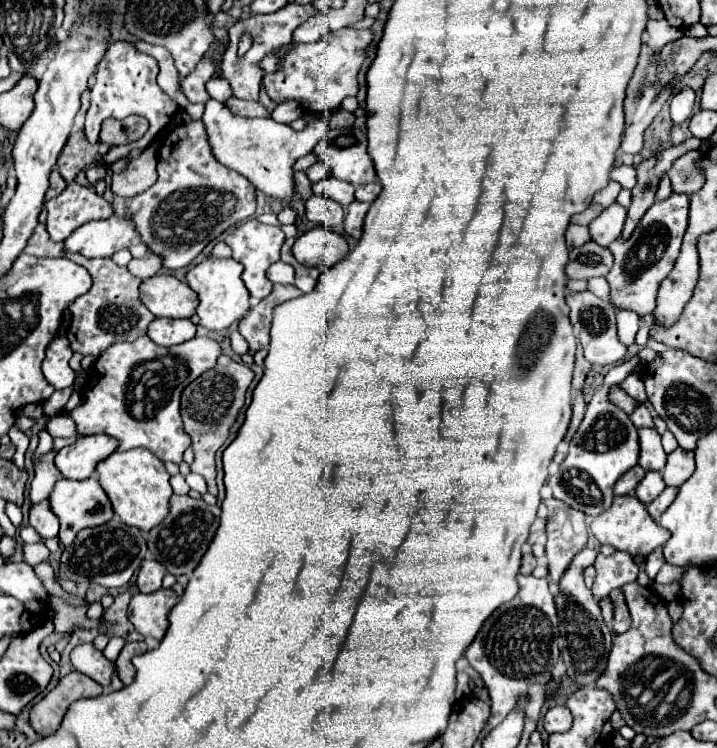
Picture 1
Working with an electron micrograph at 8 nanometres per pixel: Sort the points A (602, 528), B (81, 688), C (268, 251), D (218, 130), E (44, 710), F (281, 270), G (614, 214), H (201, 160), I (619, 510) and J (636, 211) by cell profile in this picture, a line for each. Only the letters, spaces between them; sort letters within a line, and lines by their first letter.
A I
B E
C
D
F
G
H
J

